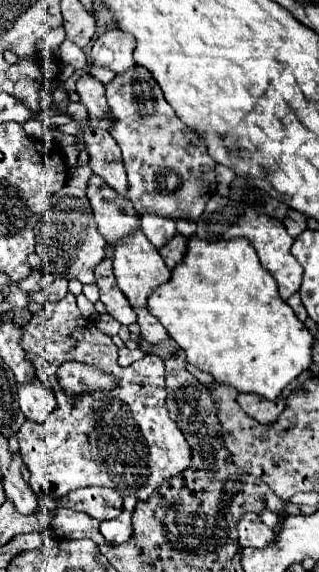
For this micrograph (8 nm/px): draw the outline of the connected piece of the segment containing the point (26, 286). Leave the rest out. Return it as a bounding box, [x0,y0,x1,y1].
[17,269,41,295]

